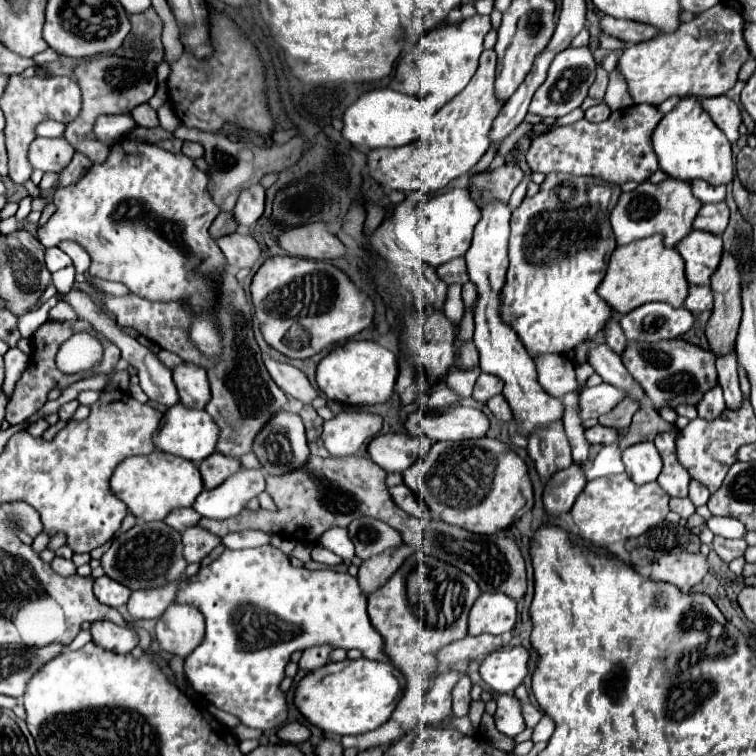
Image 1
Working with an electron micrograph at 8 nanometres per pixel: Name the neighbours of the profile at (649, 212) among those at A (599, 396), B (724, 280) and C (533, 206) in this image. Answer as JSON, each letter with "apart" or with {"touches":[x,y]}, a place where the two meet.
{"A":"apart","B":"apart","C":{"touches":[611,227]}}

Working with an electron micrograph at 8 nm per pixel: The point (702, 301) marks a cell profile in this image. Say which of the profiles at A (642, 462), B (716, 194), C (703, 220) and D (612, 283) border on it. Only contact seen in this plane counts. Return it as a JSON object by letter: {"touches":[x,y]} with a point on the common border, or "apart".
{"A":"apart","B":"apart","C":"apart","D":{"touches":[687,296]}}

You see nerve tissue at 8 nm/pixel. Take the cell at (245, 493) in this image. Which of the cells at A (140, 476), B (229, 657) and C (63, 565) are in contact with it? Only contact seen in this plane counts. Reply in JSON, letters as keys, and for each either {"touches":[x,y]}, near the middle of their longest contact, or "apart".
{"A":{"touches":[196,498]},"B":"apart","C":"apart"}

